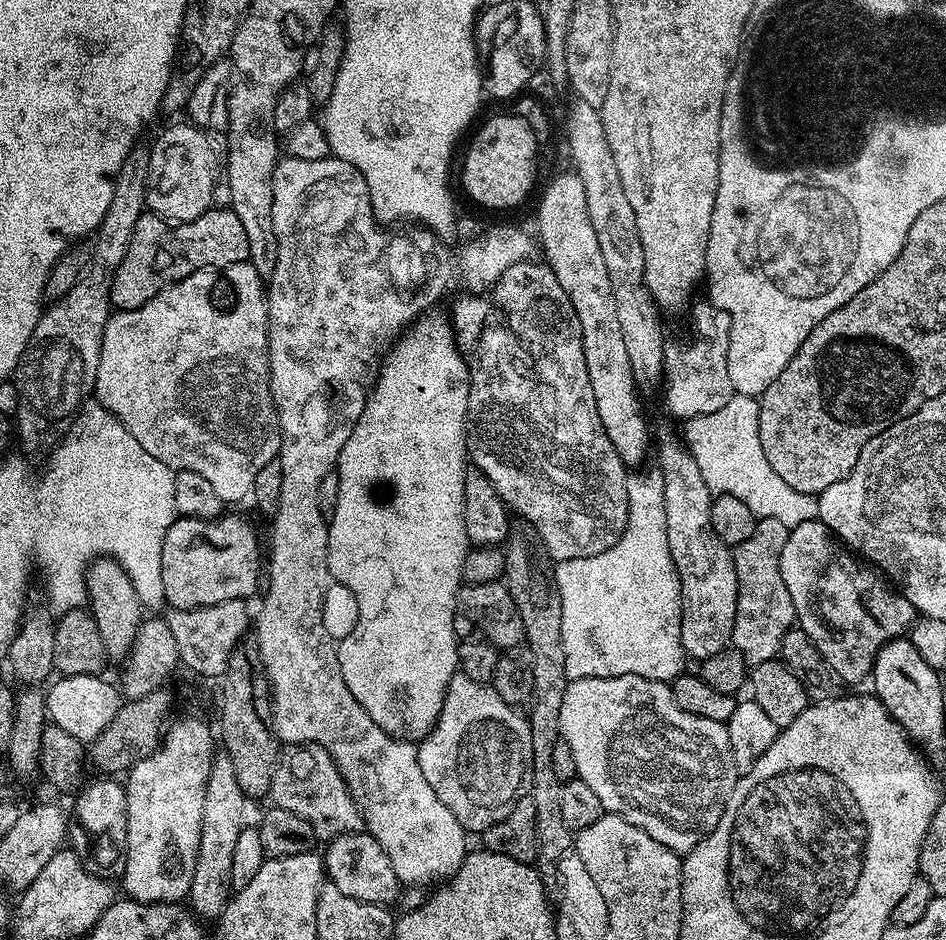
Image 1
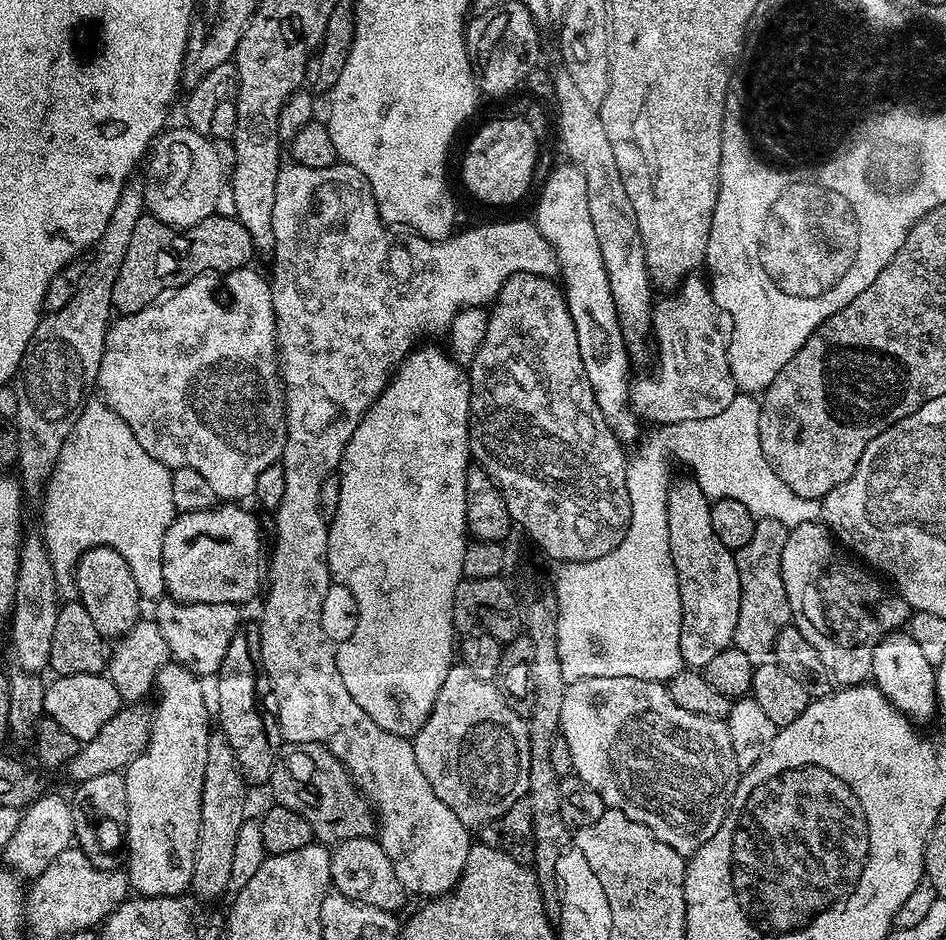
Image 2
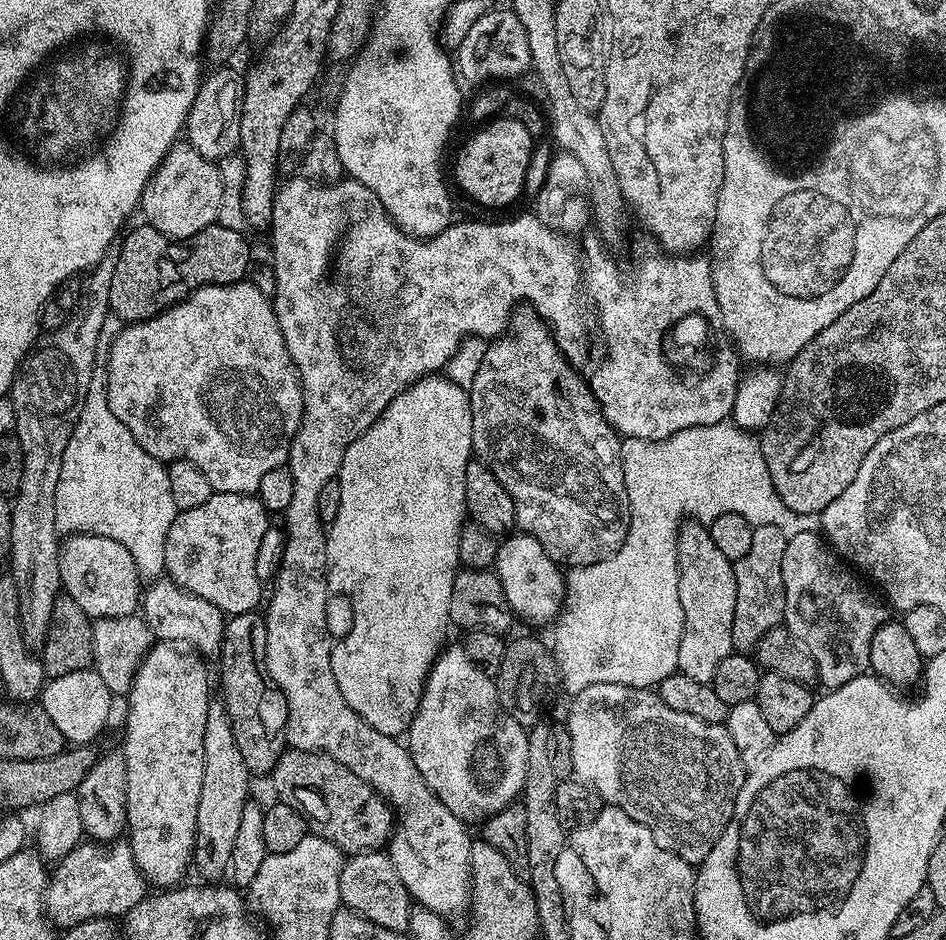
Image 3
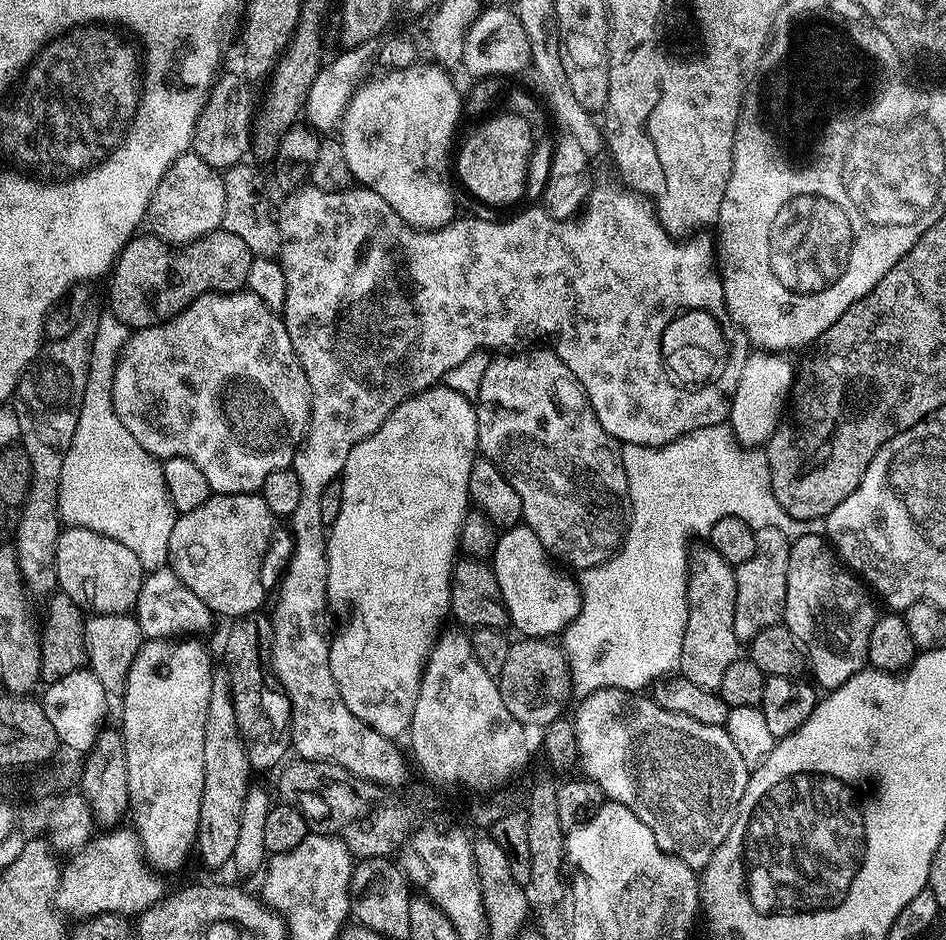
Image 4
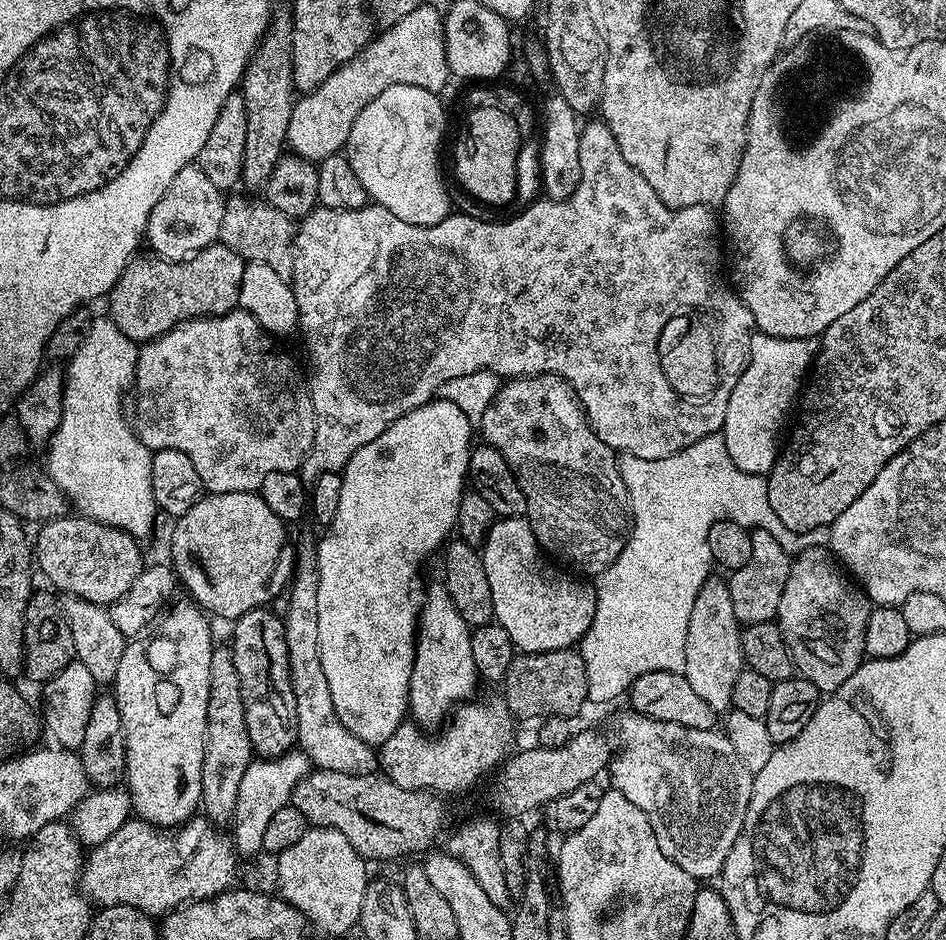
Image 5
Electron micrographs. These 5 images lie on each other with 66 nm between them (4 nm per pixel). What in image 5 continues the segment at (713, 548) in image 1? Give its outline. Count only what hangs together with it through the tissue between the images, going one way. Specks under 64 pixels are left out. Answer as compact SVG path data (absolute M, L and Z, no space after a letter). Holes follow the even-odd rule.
M709 578L698 590L698 598L694 598L694 610L690 610L690 626L686 626L686 646L683 674L694 689L694 694L710 706L717 714L724 714L732 708L734 682L738 682L738 674L745 671L744 655L740 649L740 633L742 625L734 614L734 602L730 602L730 590L723 579Z

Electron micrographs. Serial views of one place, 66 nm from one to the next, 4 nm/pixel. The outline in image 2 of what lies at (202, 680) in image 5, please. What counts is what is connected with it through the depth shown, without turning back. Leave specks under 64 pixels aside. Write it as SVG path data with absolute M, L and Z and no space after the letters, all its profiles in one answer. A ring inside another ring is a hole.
M169 662L164 669L156 675L154 685L155 695L160 695L160 705L152 716L152 738L148 741L148 749L145 750L134 762L129 764L123 773L126 782L126 810L128 811L128 831L126 833L126 860L128 856L128 868L126 875L129 885L141 896L184 896L192 887L192 875L194 874L194 850L198 846L198 830L200 829L200 811L202 810L202 782L206 774L206 754L208 753L208 708L204 705L204 688L201 677L182 664Z

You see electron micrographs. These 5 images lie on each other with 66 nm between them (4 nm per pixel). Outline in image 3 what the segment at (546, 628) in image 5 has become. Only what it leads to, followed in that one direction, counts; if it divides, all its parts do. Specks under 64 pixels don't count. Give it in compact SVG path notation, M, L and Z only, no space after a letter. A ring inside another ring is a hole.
M527 534L509 535L499 541L494 571L502 582L502 590L513 613L528 624L548 624L561 615L566 604L566 576L561 565L557 564L533 536Z

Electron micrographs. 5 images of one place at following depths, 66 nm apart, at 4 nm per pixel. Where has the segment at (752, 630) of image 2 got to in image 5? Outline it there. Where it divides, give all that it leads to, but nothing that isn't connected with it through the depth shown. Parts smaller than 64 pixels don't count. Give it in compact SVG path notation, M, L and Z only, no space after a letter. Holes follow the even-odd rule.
M761 528L751 529L752 549L750 562L746 566L735 569L726 583L730 590L730 602L734 602L734 614L741 625L767 624L775 621L778 602L782 602L782 590L786 586L786 578L792 569L793 557L774 538L774 534L766 534Z

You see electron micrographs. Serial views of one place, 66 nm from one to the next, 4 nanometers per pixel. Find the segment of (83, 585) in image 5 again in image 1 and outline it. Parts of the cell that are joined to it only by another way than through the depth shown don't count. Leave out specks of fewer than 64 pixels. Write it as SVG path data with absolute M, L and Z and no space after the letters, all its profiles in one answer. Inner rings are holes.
M101 558L88 565L88 574L84 577L88 587L87 607L98 626L102 646L109 661L114 665L123 665L132 653L134 638L142 623L142 605L130 577L114 560Z

